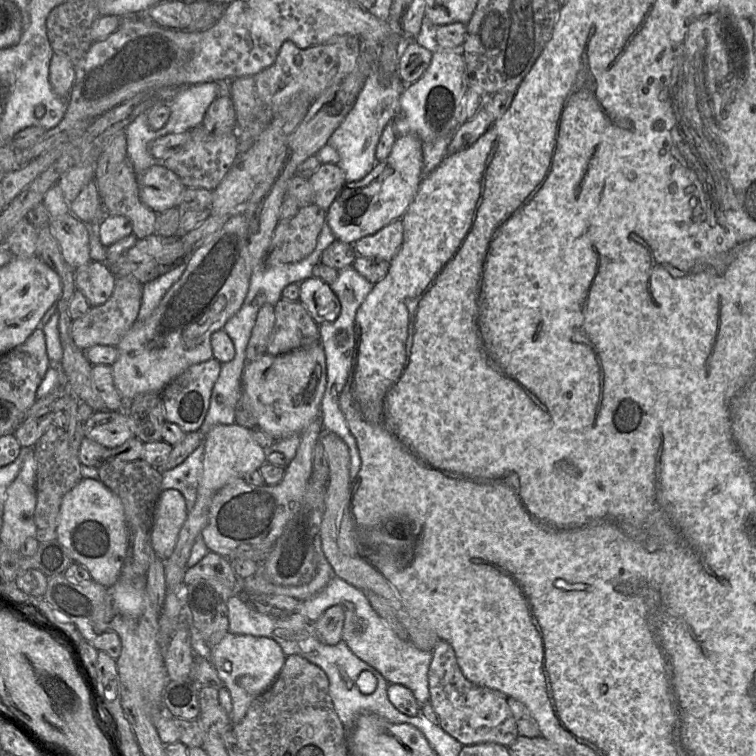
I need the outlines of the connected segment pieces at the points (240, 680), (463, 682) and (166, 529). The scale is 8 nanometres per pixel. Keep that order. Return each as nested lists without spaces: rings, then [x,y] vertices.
[[[230,632],[217,645],[204,646],[203,658],[209,660],[215,667],[231,696],[233,712],[230,715],[230,721],[232,724],[238,723],[246,715],[253,700],[274,682],[287,656],[273,639]]]
[[[440,641],[432,650],[428,684],[429,702],[436,713],[437,723],[461,744],[495,743],[508,748],[519,737],[508,697],[466,679],[457,663],[453,647],[446,641]]]
[[[163,490],[152,512],[151,545],[161,560],[168,559],[177,544],[189,511],[181,492]]]

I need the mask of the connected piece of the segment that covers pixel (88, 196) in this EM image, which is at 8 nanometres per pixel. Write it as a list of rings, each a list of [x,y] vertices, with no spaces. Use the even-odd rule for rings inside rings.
[[[95,179],[90,181],[72,201],[71,213],[87,225],[98,225],[108,214],[104,212]]]

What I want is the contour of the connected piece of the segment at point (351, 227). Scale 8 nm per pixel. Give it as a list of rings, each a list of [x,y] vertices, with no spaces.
[[[414,134],[400,136],[388,157],[378,162],[369,174],[359,181],[345,183],[326,211],[326,223],[337,240],[354,244],[358,239],[376,233],[391,221],[402,218],[424,177],[423,145]]]

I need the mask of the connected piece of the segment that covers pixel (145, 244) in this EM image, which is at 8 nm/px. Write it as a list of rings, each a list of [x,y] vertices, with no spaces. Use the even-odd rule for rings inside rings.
[[[156,233],[138,239],[115,263],[105,262],[116,277],[133,276],[145,284],[185,262],[188,255],[181,235]]]

